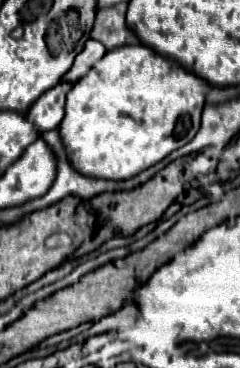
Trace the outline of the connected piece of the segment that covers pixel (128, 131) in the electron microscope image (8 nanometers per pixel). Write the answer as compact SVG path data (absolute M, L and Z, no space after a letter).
M126 44L106 52L106 56L98 60L66 96L66 116L60 122L60 134L72 166L92 178L126 180L136 176L196 136L206 92L206 80L144 44Z

